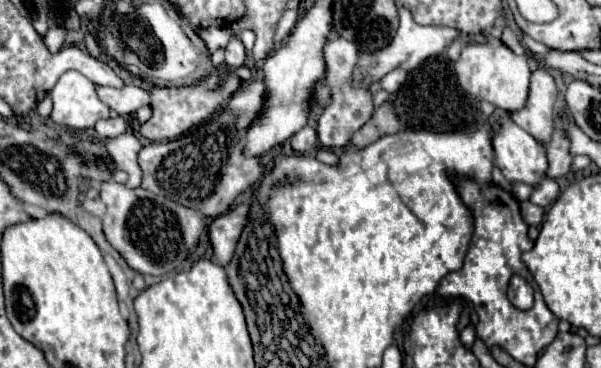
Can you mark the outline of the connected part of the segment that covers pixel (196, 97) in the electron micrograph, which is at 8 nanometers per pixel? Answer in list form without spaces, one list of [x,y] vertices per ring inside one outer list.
[[[220,70],[208,74],[200,82],[192,86],[182,86],[182,88],[166,88],[166,86],[152,86],[150,92],[150,108],[152,108],[152,118],[142,124],[140,134],[148,138],[150,142],[164,142],[164,140],[176,140],[180,134],[186,134],[190,128],[206,124],[216,112],[224,108],[224,104],[230,100],[230,96],[242,86],[242,80],[238,76],[228,76],[222,78]]]

